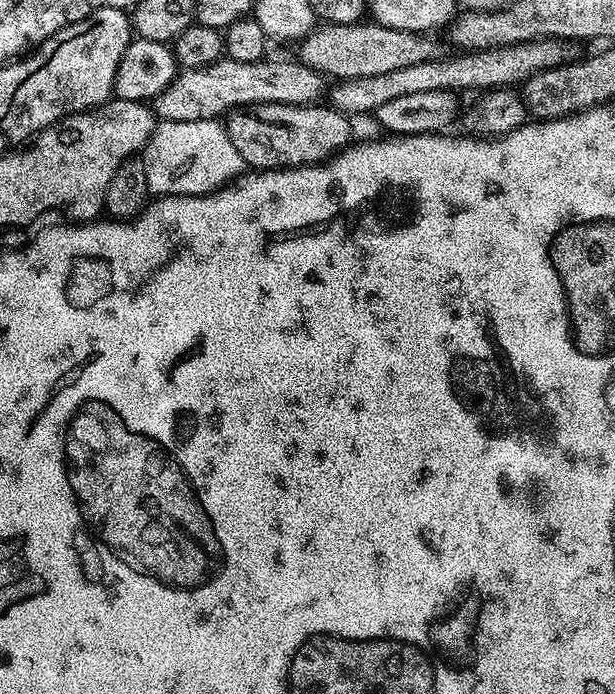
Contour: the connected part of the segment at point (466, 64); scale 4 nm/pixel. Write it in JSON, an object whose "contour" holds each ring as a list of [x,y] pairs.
{"contour":[[[532,42],[525,45],[509,45],[485,50],[476,50],[474,54],[458,56],[454,60],[441,58],[430,62],[420,62],[418,66],[406,66],[403,70],[392,70],[390,74],[374,74],[374,78],[354,78],[353,80],[341,80],[335,85],[332,92],[331,107],[339,112],[356,118],[359,112],[373,113],[375,108],[382,106],[382,102],[390,102],[390,98],[402,98],[402,94],[418,94],[426,90],[457,90],[456,88],[480,88],[476,90],[493,90],[503,86],[514,86],[514,83],[523,82],[534,72],[540,71],[549,63],[548,56],[543,52],[541,45]]]}

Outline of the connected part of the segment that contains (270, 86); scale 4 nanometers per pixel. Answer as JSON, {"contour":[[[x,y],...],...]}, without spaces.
{"contour":[[[265,58],[258,62],[238,62],[223,59],[205,68],[185,68],[177,71],[170,86],[158,94],[154,101],[154,111],[161,121],[170,122],[202,122],[203,120],[220,120],[229,114],[252,108],[256,104],[298,104],[305,106],[317,103],[324,92],[326,77],[314,71],[310,66],[300,63],[299,59],[272,60]]]}

